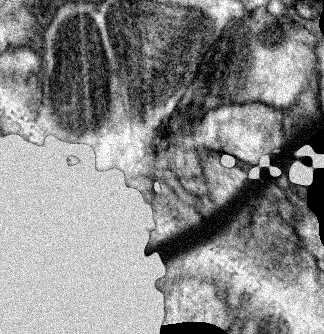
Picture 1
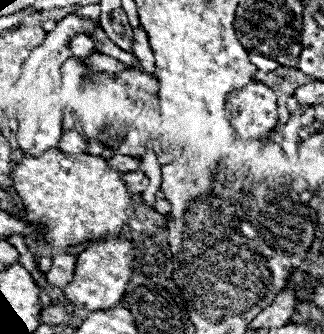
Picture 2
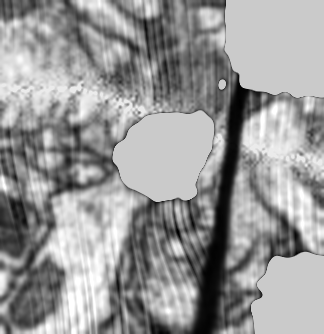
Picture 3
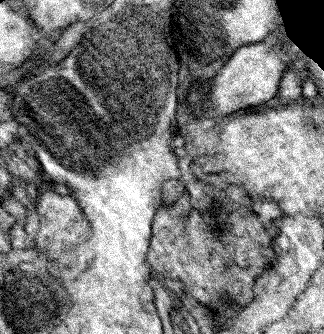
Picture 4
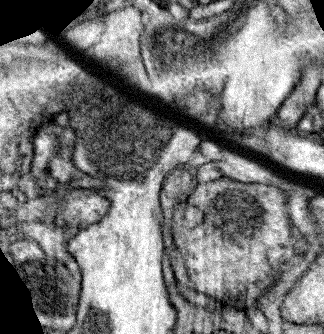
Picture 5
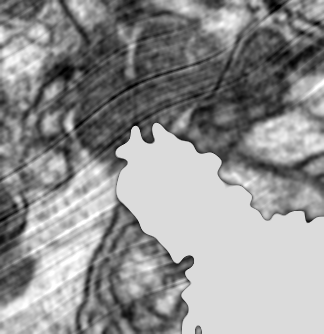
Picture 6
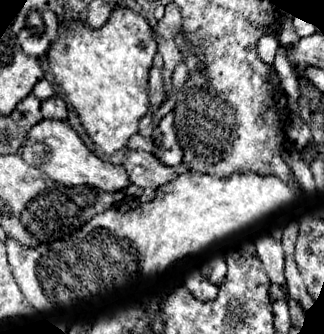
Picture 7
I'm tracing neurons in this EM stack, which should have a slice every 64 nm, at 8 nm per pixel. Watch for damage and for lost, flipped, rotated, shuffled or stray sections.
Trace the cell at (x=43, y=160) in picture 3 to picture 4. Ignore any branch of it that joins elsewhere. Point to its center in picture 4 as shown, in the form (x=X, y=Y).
(x=0, y=239)

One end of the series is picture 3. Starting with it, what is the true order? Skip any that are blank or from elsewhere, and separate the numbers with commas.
3, 5, 6, 2, 4, 1, 7

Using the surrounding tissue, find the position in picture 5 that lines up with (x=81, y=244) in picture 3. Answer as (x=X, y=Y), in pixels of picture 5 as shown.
(x=118, y=277)

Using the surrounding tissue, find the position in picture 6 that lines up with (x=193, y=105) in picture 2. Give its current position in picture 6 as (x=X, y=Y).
(x=87, y=207)

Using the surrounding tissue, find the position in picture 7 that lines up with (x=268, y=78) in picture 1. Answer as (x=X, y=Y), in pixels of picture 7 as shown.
(x=14, y=177)

